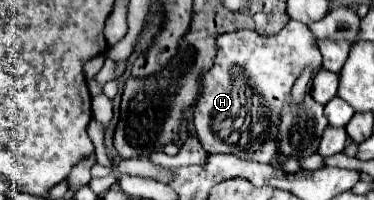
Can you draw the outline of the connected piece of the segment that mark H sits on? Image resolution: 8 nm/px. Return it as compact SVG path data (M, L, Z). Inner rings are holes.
M289 20L275 36L261 36L255 30L235 30L217 38L217 56L213 66L201 74L201 94L195 104L195 130L201 146L209 154L235 154L247 160L271 162L277 156L279 118L285 98L305 66L317 70L321 66L321 52L313 42L313 34L305 24Z

